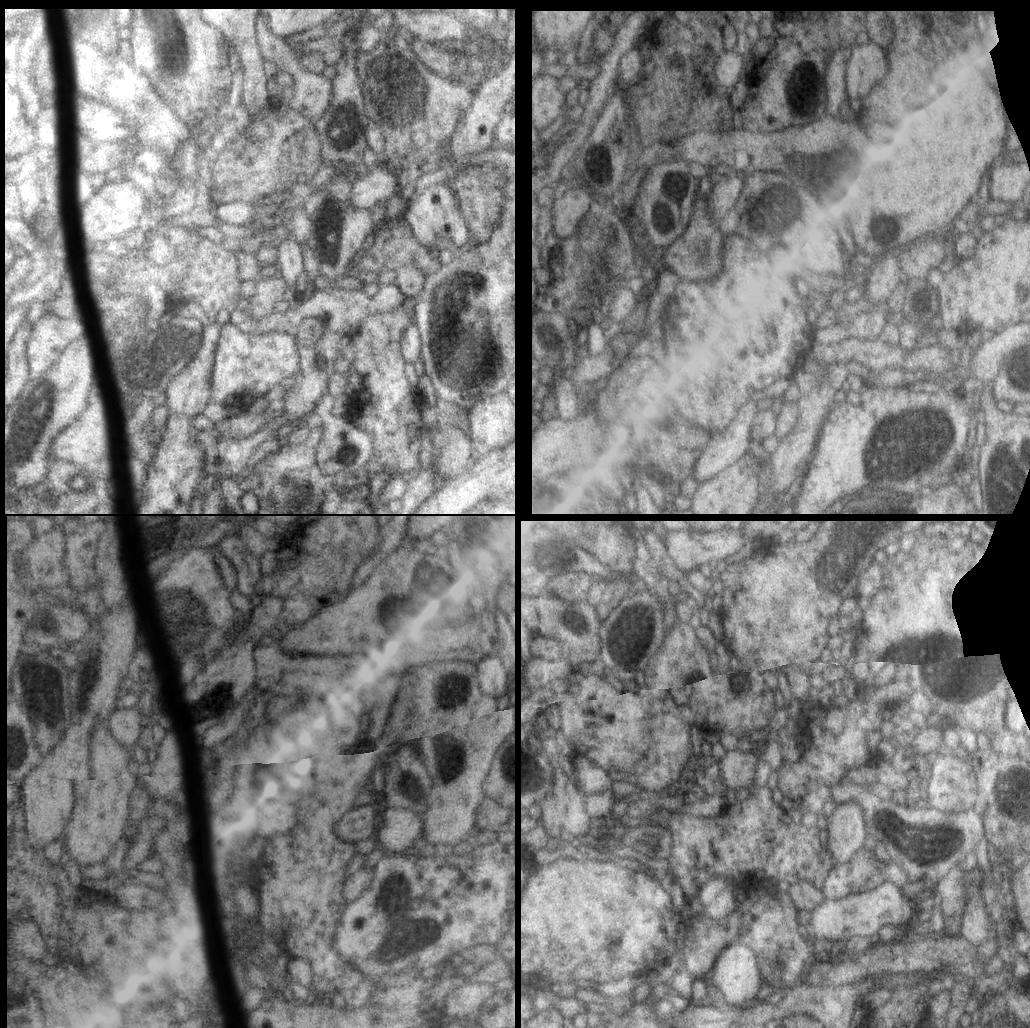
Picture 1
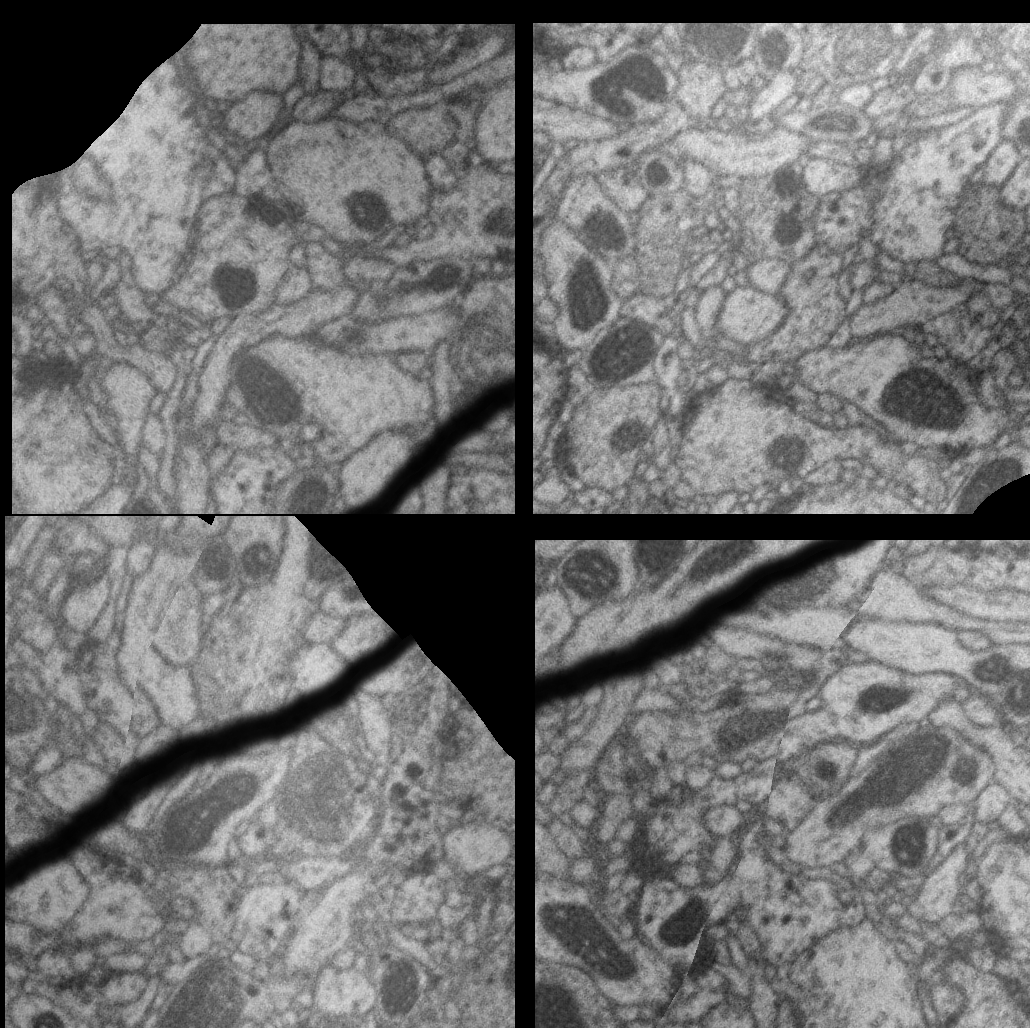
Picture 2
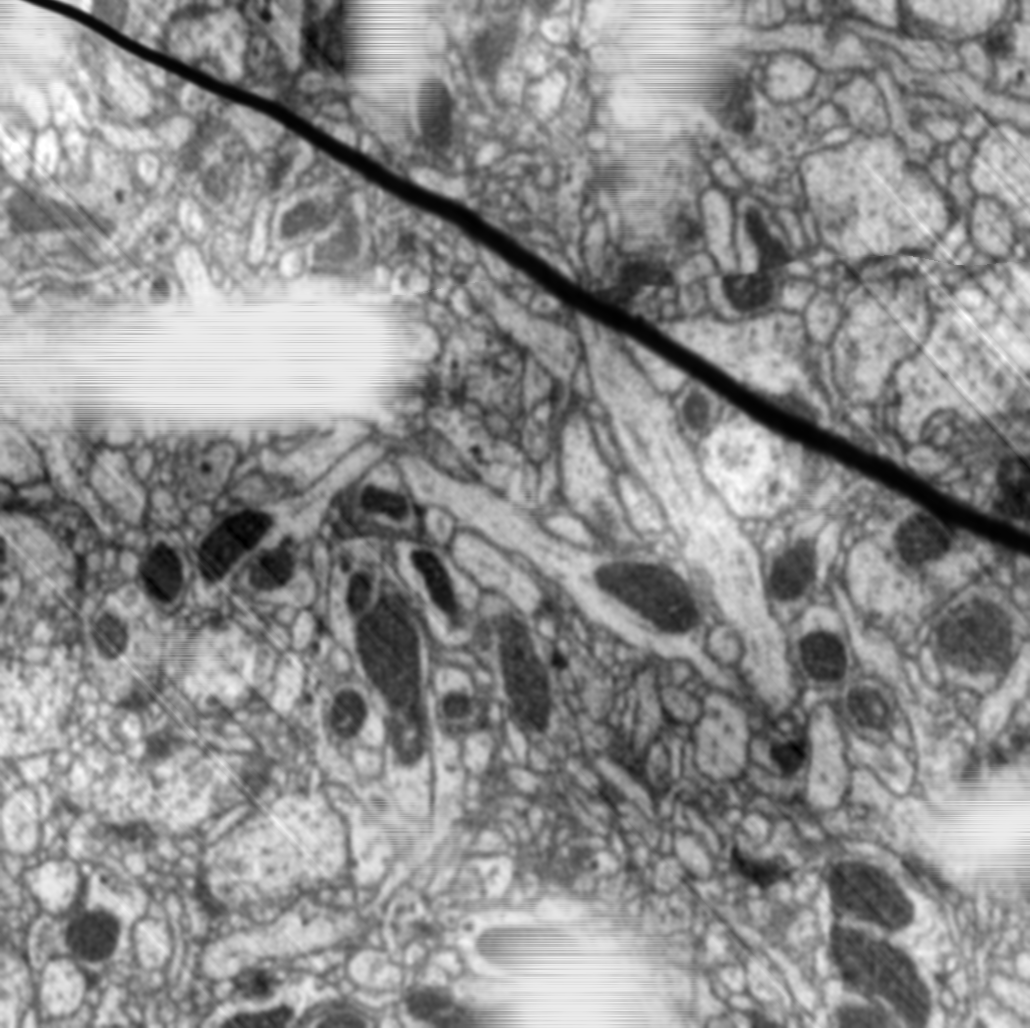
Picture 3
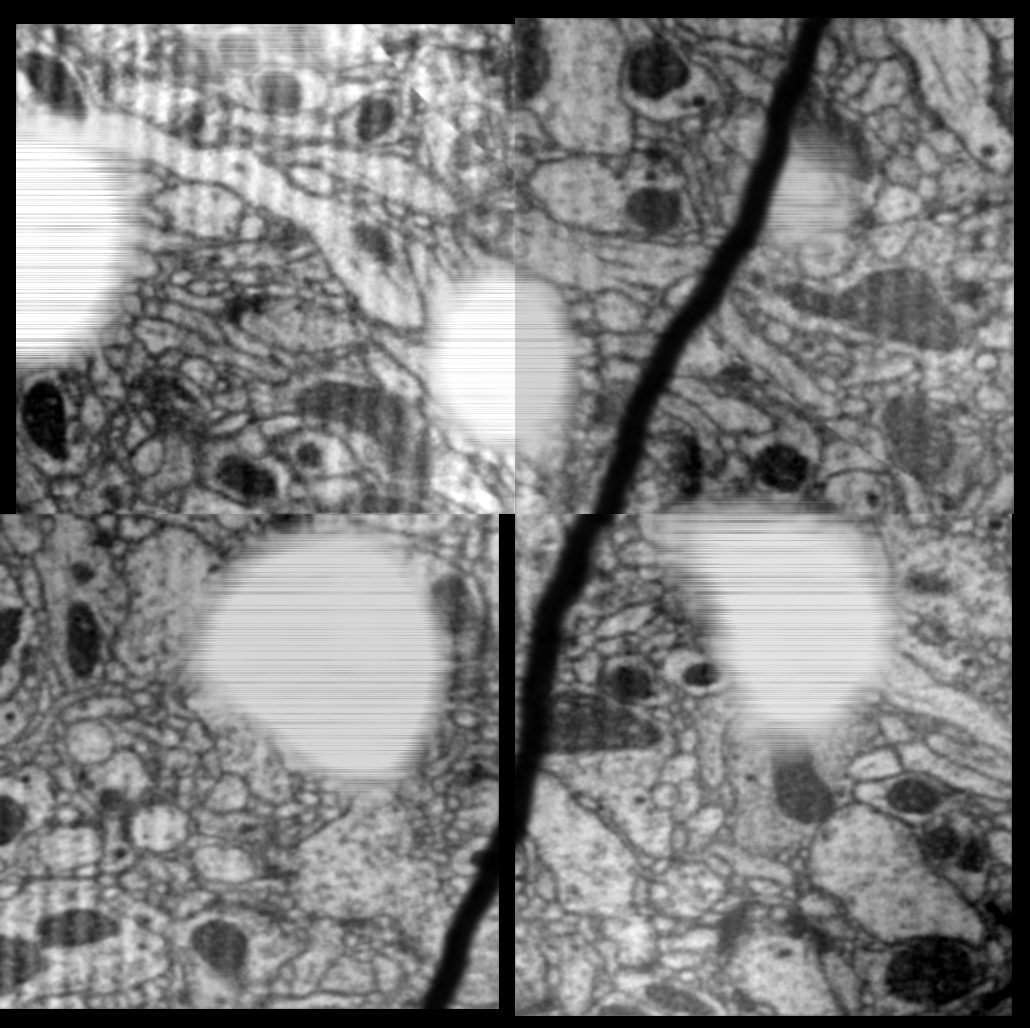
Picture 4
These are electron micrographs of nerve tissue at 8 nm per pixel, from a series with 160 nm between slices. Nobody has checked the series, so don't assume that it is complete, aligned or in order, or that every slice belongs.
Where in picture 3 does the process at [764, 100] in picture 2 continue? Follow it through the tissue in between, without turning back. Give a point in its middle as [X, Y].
[257, 244]

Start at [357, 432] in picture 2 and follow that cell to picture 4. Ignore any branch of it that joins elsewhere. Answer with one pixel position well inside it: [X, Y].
[547, 53]

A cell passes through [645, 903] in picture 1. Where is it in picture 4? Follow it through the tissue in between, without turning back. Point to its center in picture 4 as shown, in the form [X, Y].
[173, 578]

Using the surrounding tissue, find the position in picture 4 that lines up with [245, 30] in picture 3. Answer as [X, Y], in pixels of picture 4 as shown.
[976, 544]

